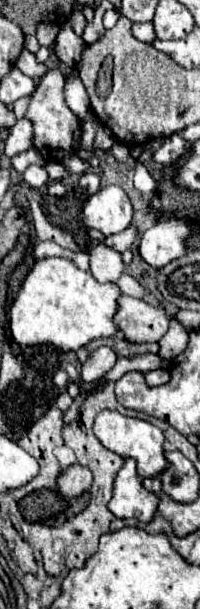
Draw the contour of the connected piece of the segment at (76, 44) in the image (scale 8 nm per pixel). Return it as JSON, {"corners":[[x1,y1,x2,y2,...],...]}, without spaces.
{"corners":[[66,24,66,26,60,30,58,38,56,38,54,50,56,50,56,56,58,56,66,66,74,68,74,66,78,64,78,58,80,58,84,46,86,46,84,40,72,32,70,24]]}

